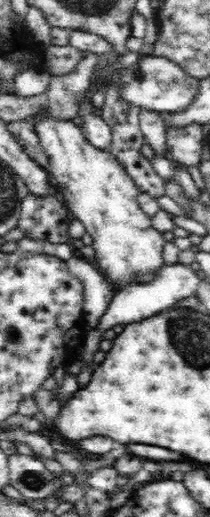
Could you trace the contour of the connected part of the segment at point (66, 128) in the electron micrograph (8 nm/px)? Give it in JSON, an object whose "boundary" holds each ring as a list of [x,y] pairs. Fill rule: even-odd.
{"boundary":[[[48,103],[36,109],[32,115],[32,130],[36,134],[40,146],[48,157],[48,171],[60,187],[60,197],[70,209],[73,218],[85,223],[86,231],[93,238],[95,262],[108,274],[115,287],[130,283],[130,277],[138,271],[156,271],[164,265],[162,245],[165,240],[161,232],[152,229],[148,216],[136,200],[140,193],[132,177],[125,171],[119,160],[108,149],[99,149],[85,137],[83,128],[77,119],[65,119],[60,115],[52,115]]]}

